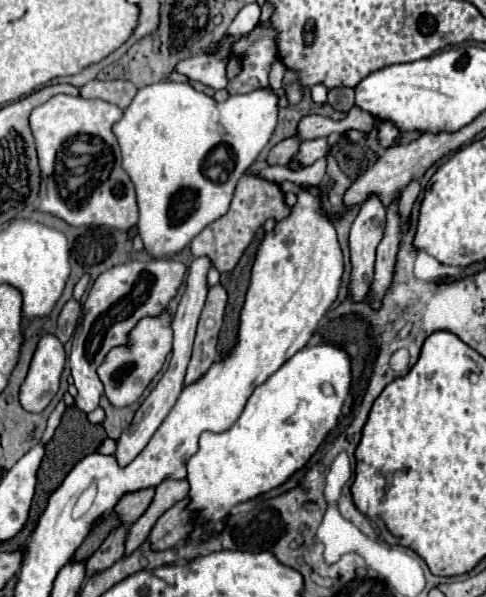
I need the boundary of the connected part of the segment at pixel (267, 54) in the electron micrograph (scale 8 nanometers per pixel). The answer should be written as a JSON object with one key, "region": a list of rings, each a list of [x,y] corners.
{"region":[[[271,20],[255,26],[253,32],[249,32],[249,36],[241,36],[237,42],[233,42],[229,48],[229,58],[233,56],[241,56],[241,62],[239,62],[241,72],[237,74],[237,78],[229,80],[229,86],[227,86],[229,94],[245,94],[255,88],[267,88],[271,64],[277,60],[277,30],[271,26]]]}

